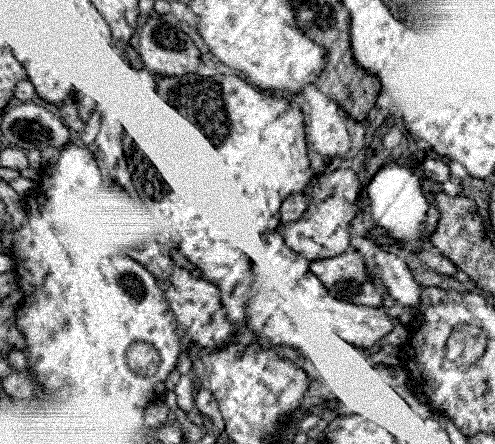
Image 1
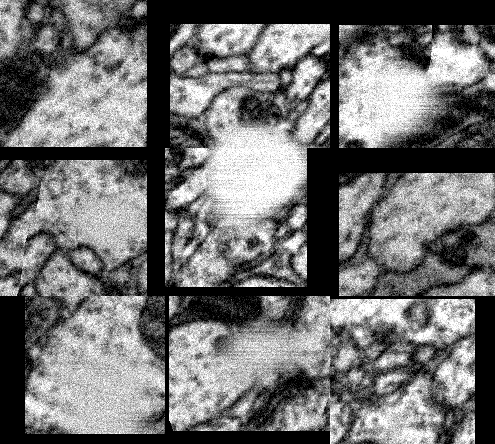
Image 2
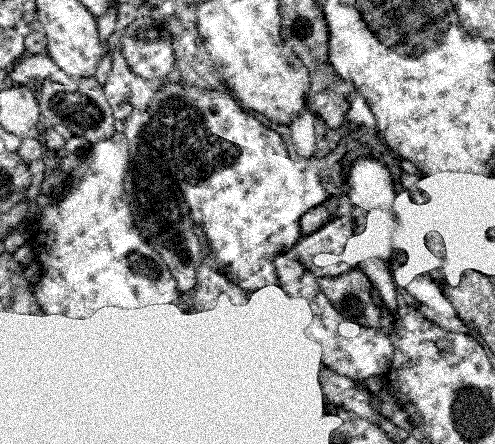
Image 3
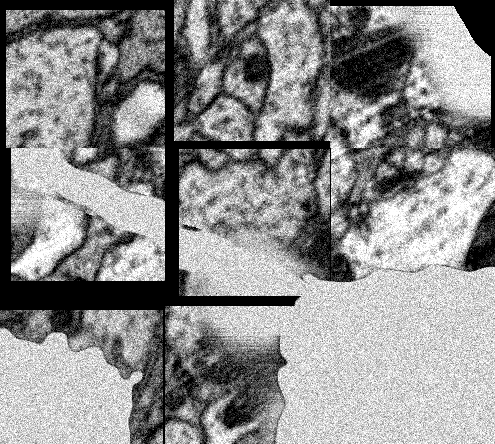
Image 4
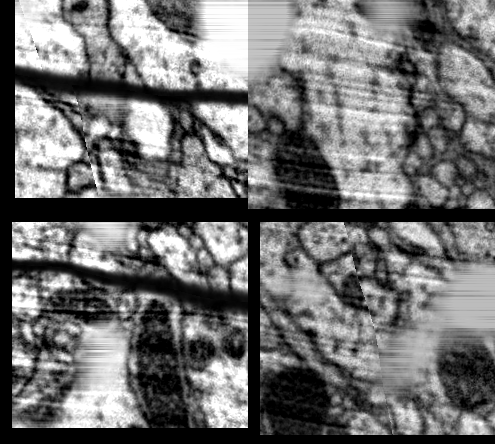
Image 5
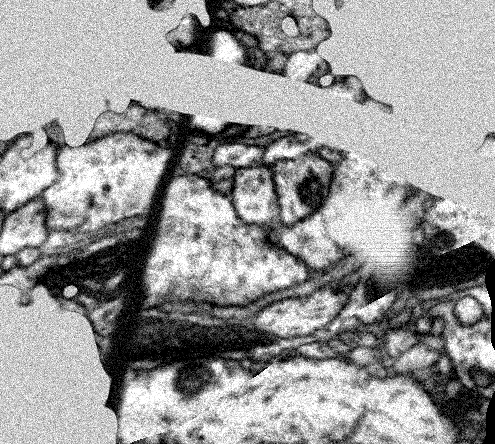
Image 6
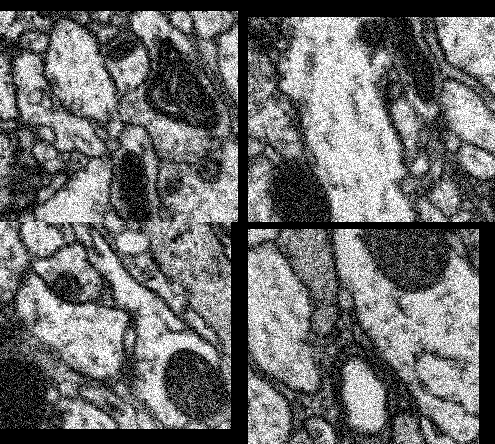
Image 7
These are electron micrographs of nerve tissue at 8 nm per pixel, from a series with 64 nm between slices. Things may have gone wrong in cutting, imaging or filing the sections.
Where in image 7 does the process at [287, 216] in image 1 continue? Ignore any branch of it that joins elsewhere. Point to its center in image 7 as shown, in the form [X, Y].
[301, 443]

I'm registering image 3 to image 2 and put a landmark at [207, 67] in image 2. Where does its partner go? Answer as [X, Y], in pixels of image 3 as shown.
[101, 65]

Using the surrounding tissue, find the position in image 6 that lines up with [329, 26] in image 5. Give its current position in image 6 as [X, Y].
[230, 411]

